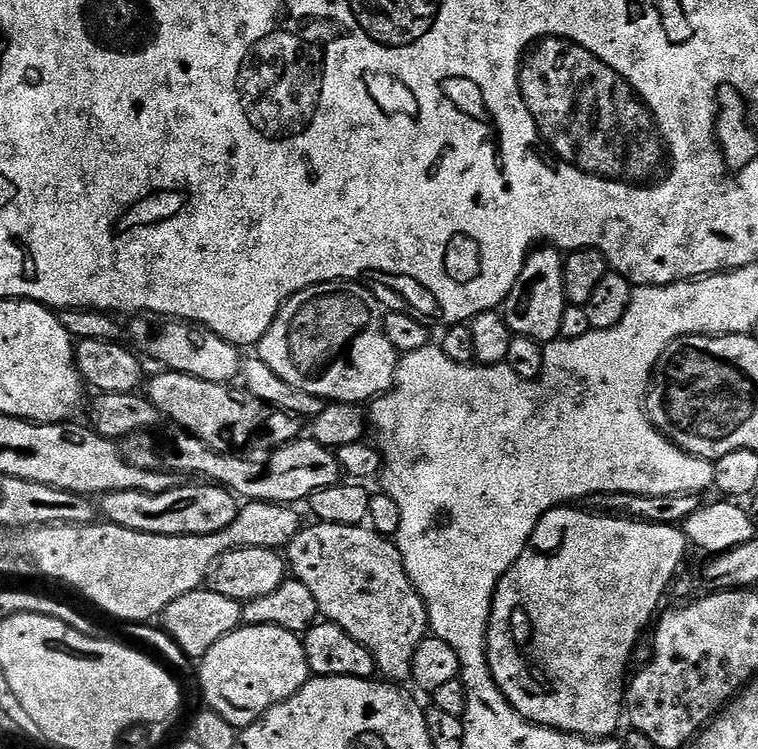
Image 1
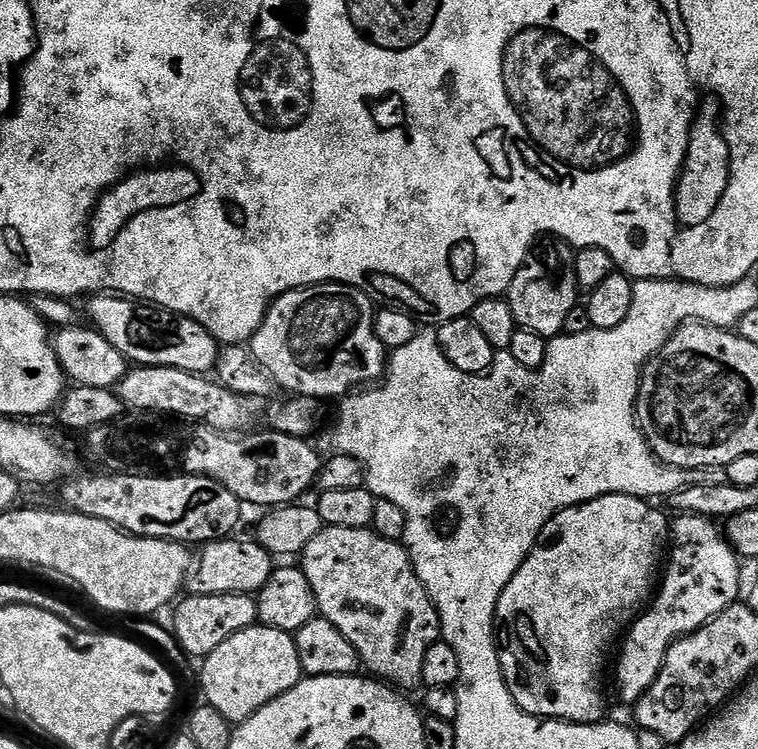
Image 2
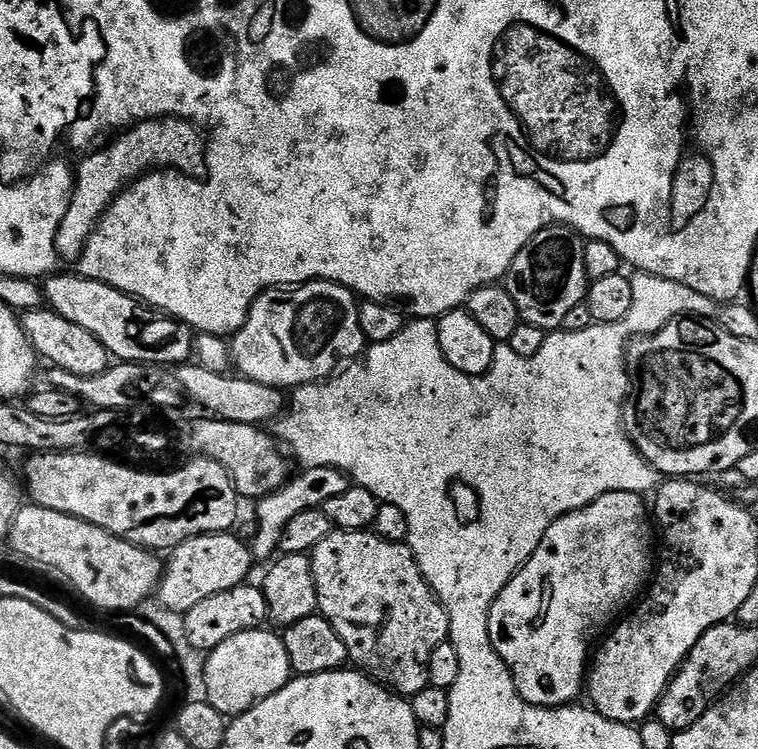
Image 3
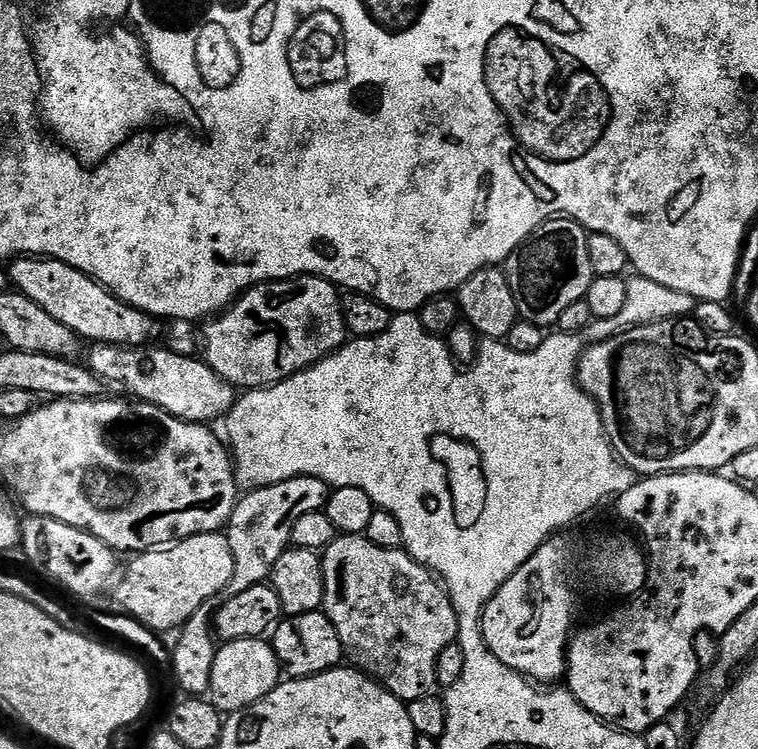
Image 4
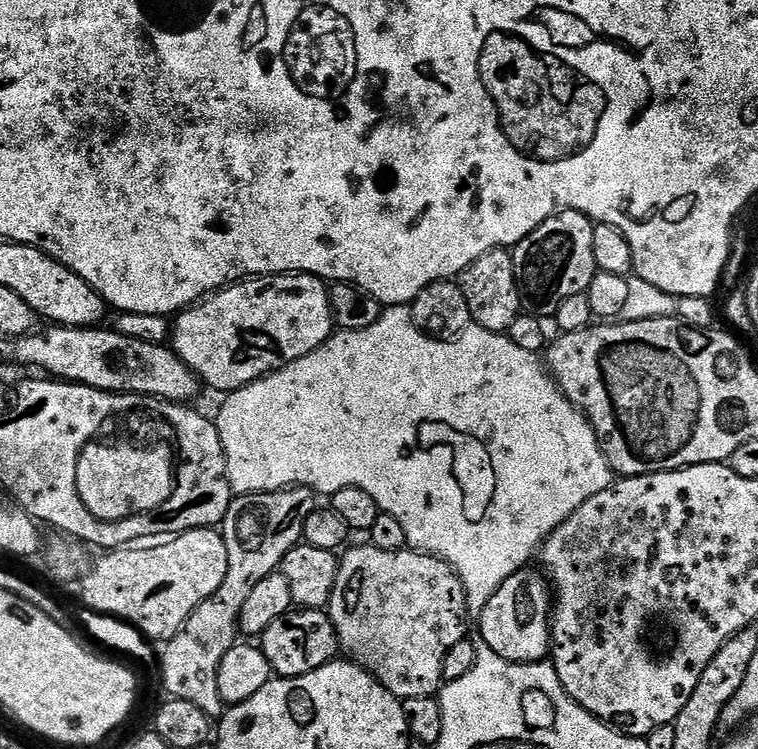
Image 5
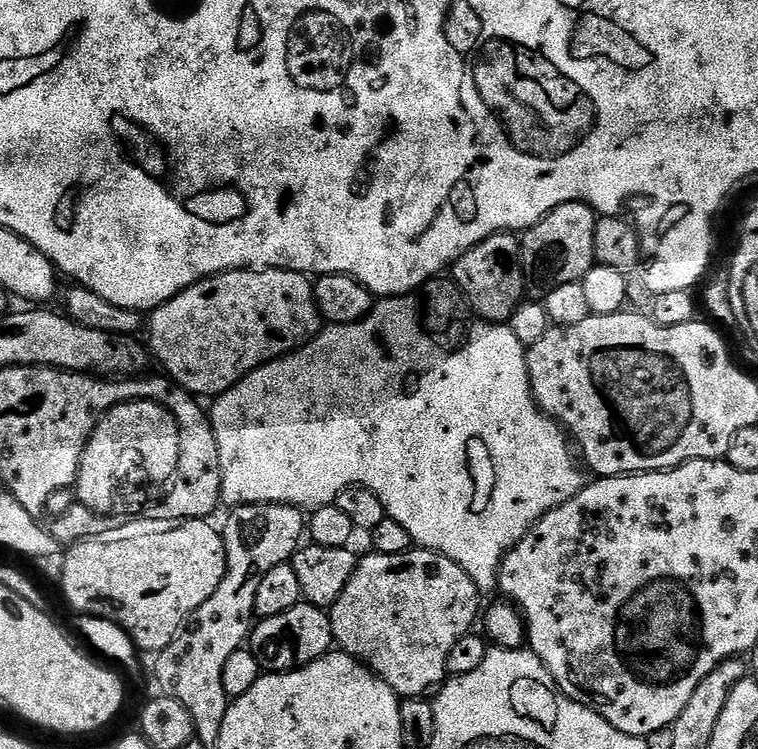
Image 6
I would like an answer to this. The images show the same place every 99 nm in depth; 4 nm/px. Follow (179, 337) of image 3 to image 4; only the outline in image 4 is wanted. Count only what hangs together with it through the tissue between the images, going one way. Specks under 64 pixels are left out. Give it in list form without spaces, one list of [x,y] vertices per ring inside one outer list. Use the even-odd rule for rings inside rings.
[[[51,258],[13,259],[10,264],[10,282],[15,291],[30,298],[30,302],[42,306],[42,310],[46,310],[46,314],[51,314],[53,318],[58,318],[58,322],[62,322],[62,326],[70,326],[70,330],[74,330],[74,334],[78,334],[81,341],[92,344],[121,344],[124,348],[146,348],[155,345],[161,339],[162,324],[157,317],[130,306],[125,300],[119,300],[107,288],[103,288],[97,280],[90,279],[84,272],[79,272],[77,268],[63,264],[61,260]]]

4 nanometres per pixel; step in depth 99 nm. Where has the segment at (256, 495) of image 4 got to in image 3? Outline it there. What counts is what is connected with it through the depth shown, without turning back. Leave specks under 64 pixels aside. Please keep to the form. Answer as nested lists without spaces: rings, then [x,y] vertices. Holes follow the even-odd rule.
[[[304,468],[301,476],[293,475],[287,484],[283,484],[277,492],[260,497],[256,508],[256,533],[250,539],[252,555],[257,561],[268,562],[277,555],[282,534],[290,524],[290,518],[302,514],[302,510],[323,508],[330,498],[343,494],[350,486],[350,478],[337,468]]]

